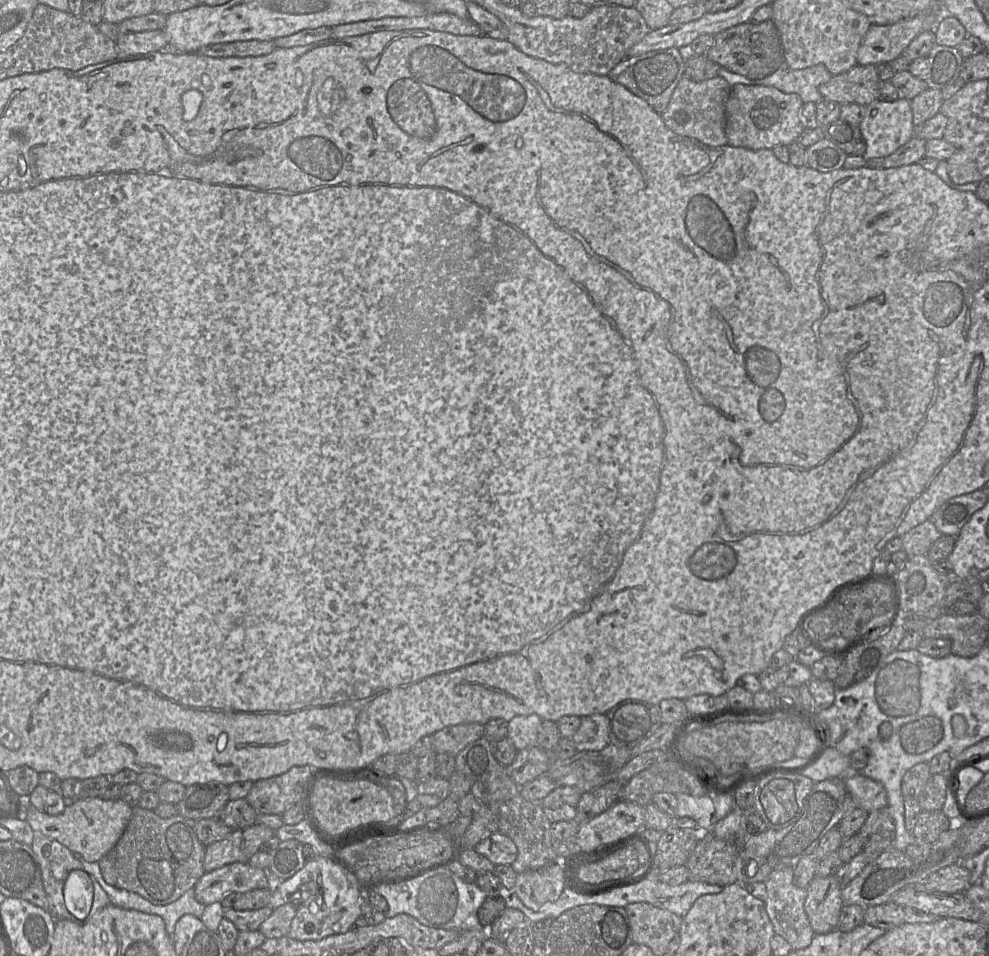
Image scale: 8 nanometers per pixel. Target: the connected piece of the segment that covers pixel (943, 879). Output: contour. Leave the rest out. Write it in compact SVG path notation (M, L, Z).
M955 863L932 873L924 885L932 891L964 893L972 885L970 875L962 863Z

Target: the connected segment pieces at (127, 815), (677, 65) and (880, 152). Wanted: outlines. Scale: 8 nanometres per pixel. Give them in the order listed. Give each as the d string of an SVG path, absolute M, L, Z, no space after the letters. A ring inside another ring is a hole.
M101 797L67 801L63 813L56 816L45 814L26 804L22 817L29 823L34 833L41 833L66 846L71 852L82 855L85 861L93 863L108 853L121 838L133 814L130 807L121 798L105 800Z
M670 47L629 56L619 62L608 74L635 95L644 99L658 114L667 108L672 93L685 71L685 60L679 48Z
M900 98L871 102L859 128L866 141L866 161L892 154L914 136L916 127L910 101Z

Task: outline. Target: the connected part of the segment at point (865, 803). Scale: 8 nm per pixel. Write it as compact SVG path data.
M861 772L853 777L846 777L844 782L857 807L870 813L888 805L888 796L884 786L864 776Z

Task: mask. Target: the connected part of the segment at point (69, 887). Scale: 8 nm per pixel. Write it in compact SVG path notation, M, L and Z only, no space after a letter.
M72 870L63 886L64 903L77 919L85 920L93 902L94 889L90 875L84 870Z

